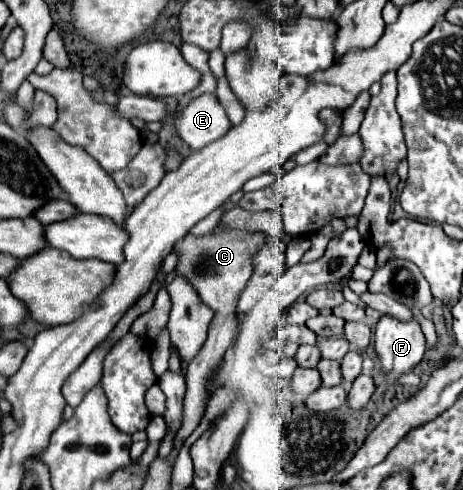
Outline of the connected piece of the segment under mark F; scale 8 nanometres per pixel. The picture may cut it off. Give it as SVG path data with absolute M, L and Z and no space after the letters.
M380 317L374 331L374 349L384 377L396 383L422 361L426 341L418 323L400 323L392 317Z

